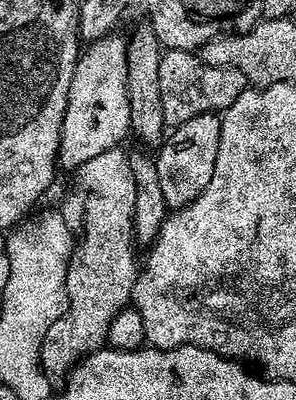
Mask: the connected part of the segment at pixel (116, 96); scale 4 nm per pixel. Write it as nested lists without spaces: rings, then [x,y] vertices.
[[[110,33],[103,36],[102,39],[95,40],[80,52],[71,77],[69,100],[67,101],[67,109],[63,113],[63,129],[57,150],[57,158],[62,168],[82,167],[91,157],[99,157],[99,153],[107,153],[107,149],[121,147],[124,144],[125,135],[130,134],[129,98],[127,97],[128,60],[129,49],[126,40],[122,36],[120,39],[117,33]]]

